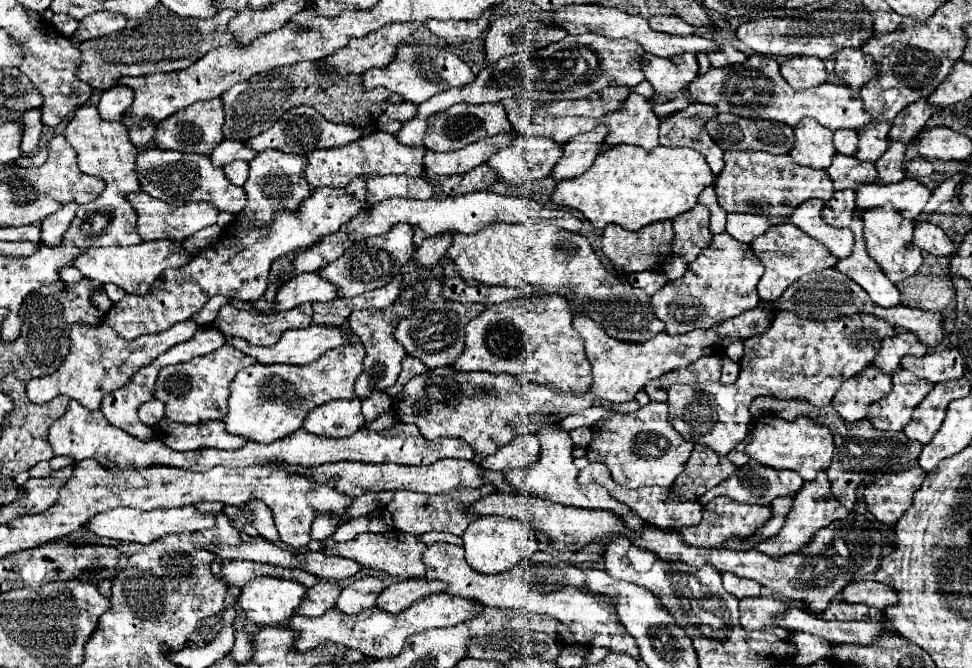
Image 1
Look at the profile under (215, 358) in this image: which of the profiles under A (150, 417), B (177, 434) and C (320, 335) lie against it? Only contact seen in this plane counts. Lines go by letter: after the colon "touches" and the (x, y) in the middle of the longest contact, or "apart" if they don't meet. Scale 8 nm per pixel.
A: touches (162, 403)
B: touches (191, 424)
C: touches (241, 351)

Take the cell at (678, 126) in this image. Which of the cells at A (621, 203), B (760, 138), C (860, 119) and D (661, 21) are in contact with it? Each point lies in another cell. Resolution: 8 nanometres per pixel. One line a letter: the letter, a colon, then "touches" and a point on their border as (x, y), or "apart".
A: touches (695, 150)
B: touches (709, 134)
C: touches (705, 104)
D: apart

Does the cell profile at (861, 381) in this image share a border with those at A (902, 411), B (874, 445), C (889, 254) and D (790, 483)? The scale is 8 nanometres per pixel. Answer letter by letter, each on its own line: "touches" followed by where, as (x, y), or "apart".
A: touches (881, 397)
B: touches (841, 416)
C: apart
D: apart

